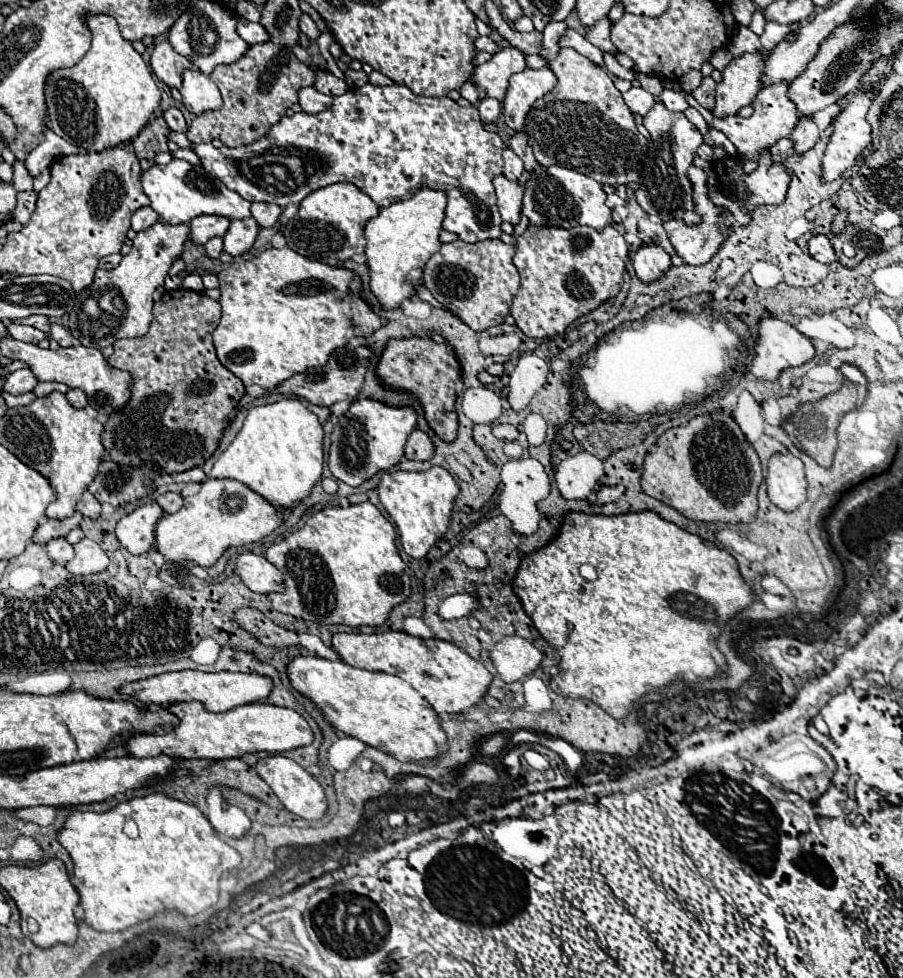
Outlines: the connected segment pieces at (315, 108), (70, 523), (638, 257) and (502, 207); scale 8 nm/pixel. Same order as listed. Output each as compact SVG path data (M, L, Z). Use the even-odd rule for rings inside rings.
M308 86L308 88L302 88L298 92L298 98L300 98L300 106L304 112L308 114L318 114L322 110L328 110L332 106L332 98L318 92L314 86Z
M74 514L70 518L64 518L64 520L50 520L50 518L42 518L42 522L38 524L34 536L32 536L32 542L36 544L48 544L50 540L54 538L64 538L72 528L76 528L82 520L82 514Z
M646 244L634 254L632 266L640 282L652 284L664 278L664 272L670 268L670 256L656 244Z
M496 176L494 188L496 188L496 198L498 198L496 204L502 214L502 220L516 226L520 222L520 206L522 206L524 186L520 186L518 182L510 182L506 176Z

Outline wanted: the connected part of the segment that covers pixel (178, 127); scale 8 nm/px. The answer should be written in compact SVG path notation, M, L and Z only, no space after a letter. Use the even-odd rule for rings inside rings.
M170 108L170 110L166 110L164 112L164 120L168 122L168 126L170 126L170 130L174 130L174 132L184 132L186 134L186 122L184 122L184 116L182 116L182 112L178 110L178 108Z

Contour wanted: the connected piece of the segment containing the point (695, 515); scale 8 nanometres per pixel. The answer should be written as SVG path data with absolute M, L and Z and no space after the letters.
M726 412L696 416L688 424L666 430L656 450L644 460L642 490L696 522L740 524L756 520L758 486L762 484L758 454Z

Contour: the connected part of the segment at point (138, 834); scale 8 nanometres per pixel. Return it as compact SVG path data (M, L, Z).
M164 794L132 798L104 814L72 812L58 834L58 842L74 860L74 876L78 878L76 890L80 894L84 922L94 930L104 932L126 930L154 918L164 910L196 916L218 902L220 876L240 866L240 854L218 838L210 822L194 804L186 804Z

